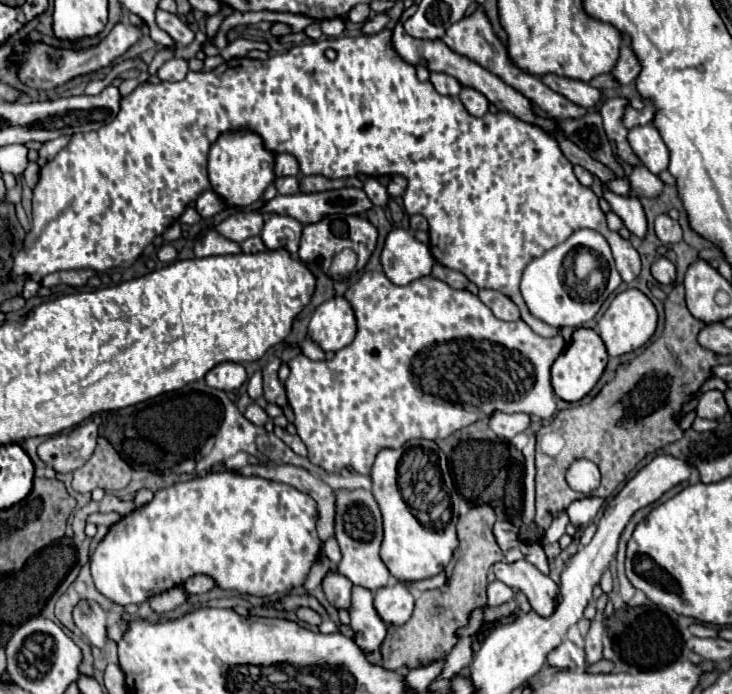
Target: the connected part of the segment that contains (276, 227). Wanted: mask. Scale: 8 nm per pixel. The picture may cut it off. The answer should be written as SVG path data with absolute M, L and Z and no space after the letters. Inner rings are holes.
M272 214L272 216L268 216L268 222L264 224L264 230L262 230L260 238L264 240L264 244L266 244L268 250L280 250L280 248L284 248L284 250L288 250L290 254L296 254L298 248L296 248L296 244L292 244L292 242L286 238L284 228L286 228L286 230L292 230L294 236L296 236L296 242L298 242L300 236L302 236L302 228L304 228L304 226L302 226L298 220L292 220L292 216Z

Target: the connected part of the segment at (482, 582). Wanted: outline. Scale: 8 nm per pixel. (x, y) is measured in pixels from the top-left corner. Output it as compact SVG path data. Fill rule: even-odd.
M490 506L470 508L466 516L458 520L458 548L446 568L448 582L444 588L434 592L424 592L416 600L412 618L402 626L388 626L386 640L382 642L382 666L388 670L398 670L398 650L402 664L412 668L428 666L436 660L446 658L458 644L456 630L464 628L470 614L476 610L476 602L486 602L488 570L490 570ZM432 606L440 606L440 614L432 614Z

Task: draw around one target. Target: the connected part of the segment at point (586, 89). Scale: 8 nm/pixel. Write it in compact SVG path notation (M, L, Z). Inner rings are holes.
M544 74L540 76L540 80L550 86L554 92L566 96L570 102L578 104L578 106L584 106L584 108L590 108L594 104L600 102L600 90L586 84L586 82L580 82L580 80L568 80L564 76L556 76L556 74Z

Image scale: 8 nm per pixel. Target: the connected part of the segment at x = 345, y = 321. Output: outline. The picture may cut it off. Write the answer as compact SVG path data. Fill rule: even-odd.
M344 296L320 304L310 320L308 334L324 352L338 352L356 336L356 314Z

